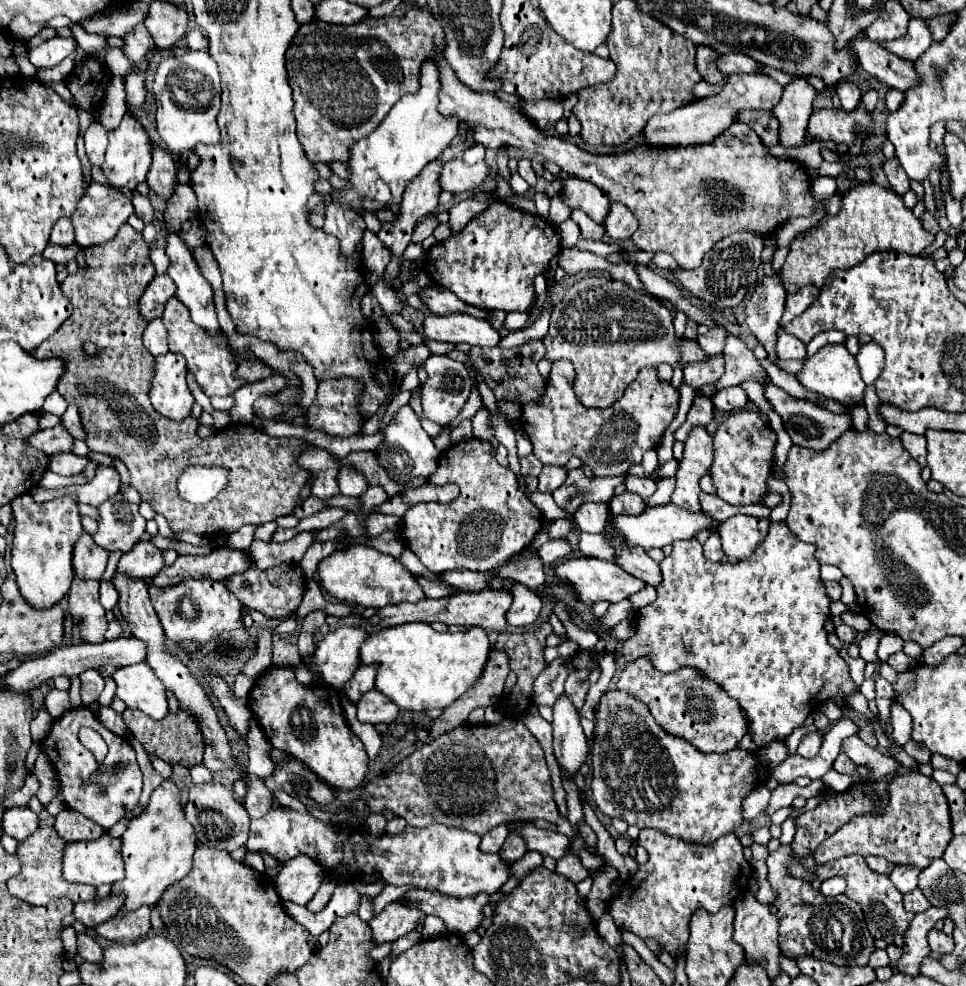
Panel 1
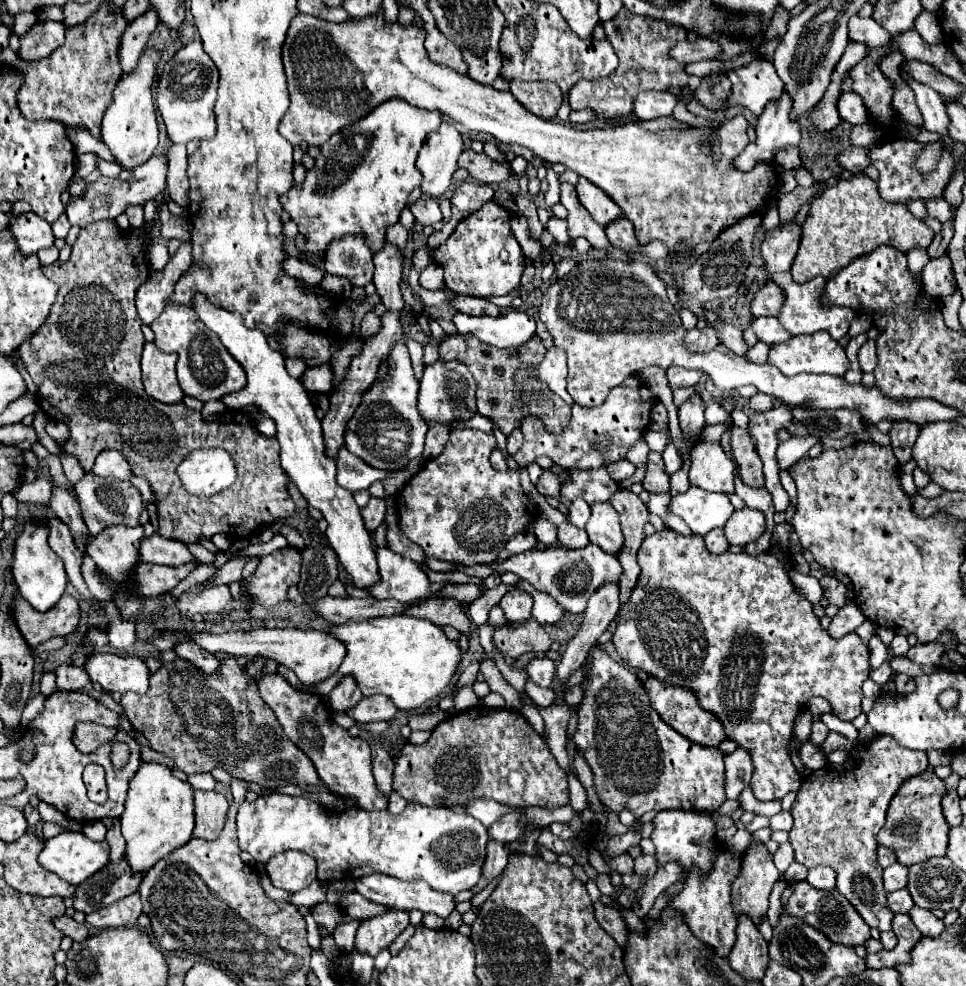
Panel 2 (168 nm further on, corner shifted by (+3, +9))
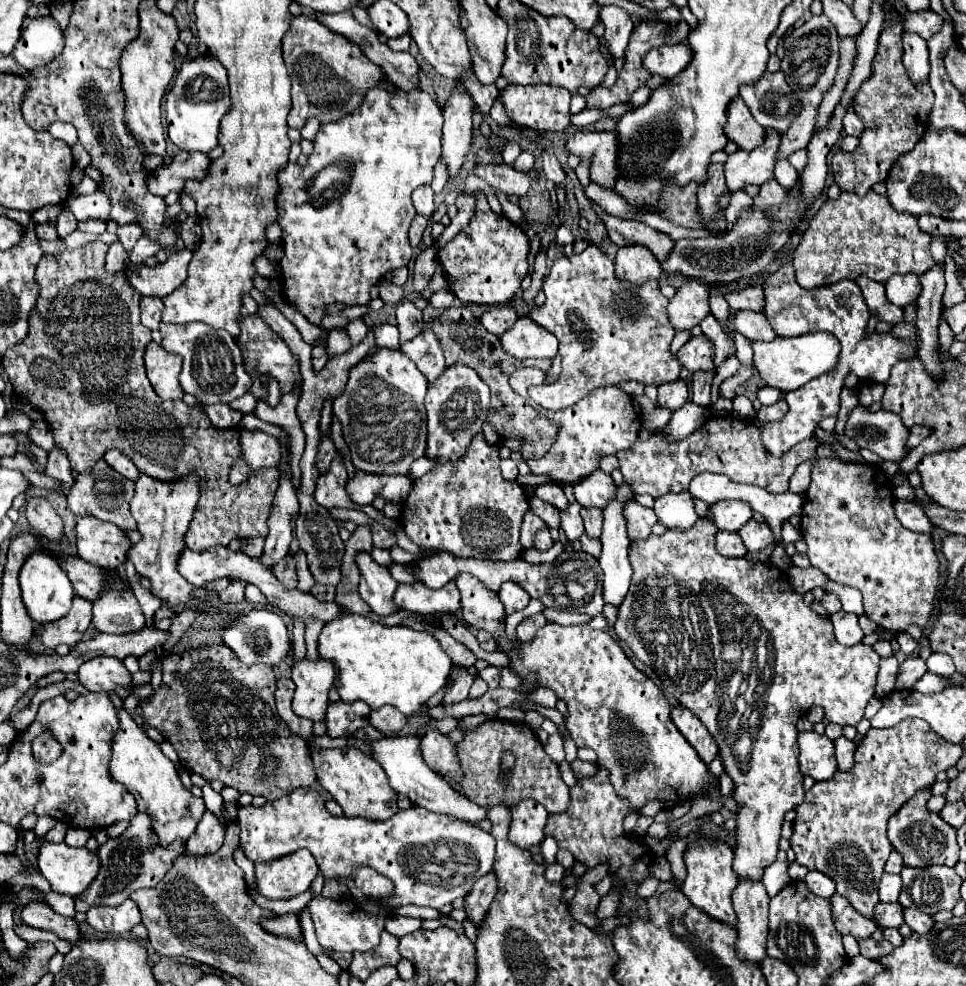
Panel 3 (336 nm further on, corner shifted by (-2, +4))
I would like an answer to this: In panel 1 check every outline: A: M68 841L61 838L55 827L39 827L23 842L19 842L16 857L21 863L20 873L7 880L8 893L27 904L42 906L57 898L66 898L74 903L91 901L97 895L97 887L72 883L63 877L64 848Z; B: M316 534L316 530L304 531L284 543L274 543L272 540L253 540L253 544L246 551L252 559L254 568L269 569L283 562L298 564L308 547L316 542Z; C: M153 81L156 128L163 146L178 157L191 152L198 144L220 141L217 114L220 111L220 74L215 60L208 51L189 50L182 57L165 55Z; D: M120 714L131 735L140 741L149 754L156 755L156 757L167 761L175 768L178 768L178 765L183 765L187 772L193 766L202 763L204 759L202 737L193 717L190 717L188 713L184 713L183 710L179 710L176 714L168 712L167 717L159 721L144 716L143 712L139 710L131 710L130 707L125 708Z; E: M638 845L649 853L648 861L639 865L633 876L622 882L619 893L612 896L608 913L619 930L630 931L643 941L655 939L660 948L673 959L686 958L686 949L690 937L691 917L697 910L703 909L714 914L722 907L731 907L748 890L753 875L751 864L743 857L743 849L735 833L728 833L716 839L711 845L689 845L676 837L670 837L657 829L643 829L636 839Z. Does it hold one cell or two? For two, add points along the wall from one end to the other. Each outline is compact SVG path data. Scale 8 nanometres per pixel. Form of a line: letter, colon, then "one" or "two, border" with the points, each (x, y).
A: one
B: one
C: one
D: one
E: one

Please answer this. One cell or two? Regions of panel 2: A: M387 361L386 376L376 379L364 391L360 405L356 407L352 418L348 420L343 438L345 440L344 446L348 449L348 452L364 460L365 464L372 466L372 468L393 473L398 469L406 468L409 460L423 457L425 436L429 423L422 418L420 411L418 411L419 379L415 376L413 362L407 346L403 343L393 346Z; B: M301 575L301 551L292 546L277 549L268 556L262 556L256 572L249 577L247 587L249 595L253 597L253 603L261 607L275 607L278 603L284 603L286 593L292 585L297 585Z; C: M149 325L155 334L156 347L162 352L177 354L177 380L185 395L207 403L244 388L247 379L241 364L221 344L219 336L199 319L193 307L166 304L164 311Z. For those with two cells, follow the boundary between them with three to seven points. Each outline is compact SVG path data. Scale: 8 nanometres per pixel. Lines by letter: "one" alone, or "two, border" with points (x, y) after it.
A: one
B: one
C: one

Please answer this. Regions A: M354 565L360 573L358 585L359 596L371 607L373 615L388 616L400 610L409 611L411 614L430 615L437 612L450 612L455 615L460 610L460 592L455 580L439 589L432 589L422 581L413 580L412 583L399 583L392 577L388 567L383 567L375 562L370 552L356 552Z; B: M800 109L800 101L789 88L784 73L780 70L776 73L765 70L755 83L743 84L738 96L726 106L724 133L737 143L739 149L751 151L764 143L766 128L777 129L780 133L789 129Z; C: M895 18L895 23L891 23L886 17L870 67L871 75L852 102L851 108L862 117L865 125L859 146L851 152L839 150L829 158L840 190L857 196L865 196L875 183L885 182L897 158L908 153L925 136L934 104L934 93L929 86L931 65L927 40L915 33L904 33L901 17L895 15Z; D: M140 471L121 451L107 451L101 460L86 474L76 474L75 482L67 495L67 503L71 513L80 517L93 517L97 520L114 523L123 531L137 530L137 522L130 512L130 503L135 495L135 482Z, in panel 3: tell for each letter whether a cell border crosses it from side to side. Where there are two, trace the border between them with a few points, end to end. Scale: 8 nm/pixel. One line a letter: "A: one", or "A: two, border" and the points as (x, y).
A: two, border (399, 583), (392, 592), (392, 601), (399, 608)
B: two, border (738, 96), (741, 97), (752, 116), (765, 128)
C: two, border (903, 32), (901, 34), (901, 62), (905, 72), (908, 78), (915, 84), (928, 84)
D: two, border (102, 457), (106, 464), (134, 482)

